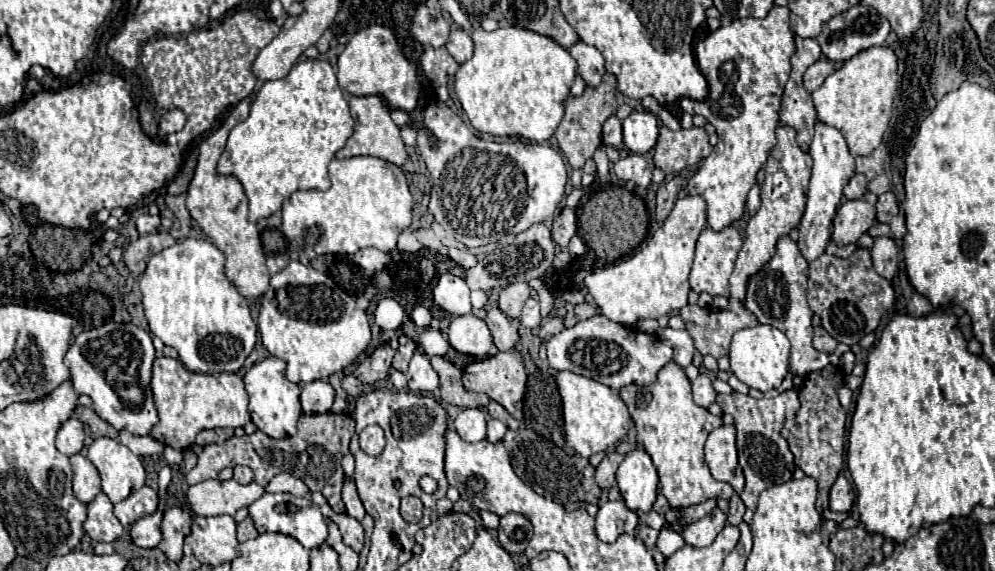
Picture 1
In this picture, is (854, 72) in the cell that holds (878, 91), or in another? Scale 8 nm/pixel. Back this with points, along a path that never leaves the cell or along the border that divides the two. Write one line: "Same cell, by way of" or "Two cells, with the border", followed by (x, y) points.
Same cell, by way of (866, 91)

